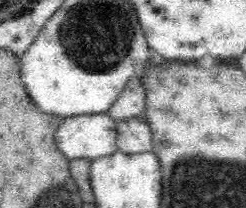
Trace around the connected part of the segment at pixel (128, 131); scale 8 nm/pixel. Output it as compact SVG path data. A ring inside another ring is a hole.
M136 115L116 122L116 144L126 154L152 150L150 125L144 115Z

